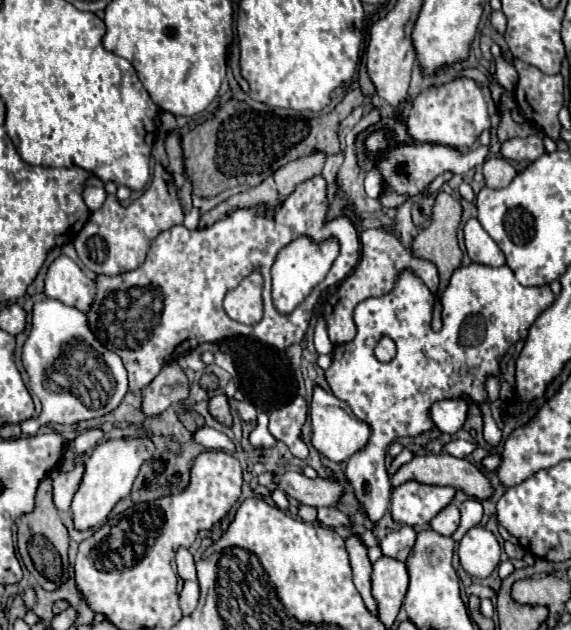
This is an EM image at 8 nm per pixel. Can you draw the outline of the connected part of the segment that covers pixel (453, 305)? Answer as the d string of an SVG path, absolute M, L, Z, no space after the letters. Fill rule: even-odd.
M470 264L470 266L460 266L446 288L446 294L442 294L440 304L442 304L442 330L434 332L431 328L432 310L435 297L428 290L428 286L412 272L404 270L400 272L396 286L392 288L390 294L378 296L378 298L368 298L362 300L354 308L354 324L356 324L356 336L350 342L336 344L332 352L332 364L326 370L326 380L332 388L332 394L340 400L344 400L352 412L364 420L372 434L368 444L356 452L344 470L344 476L350 484L350 488L356 492L360 502L366 508L366 514L378 522L384 512L390 506L390 492L388 492L388 474L386 474L386 454L388 446L396 438L406 438L406 436L420 436L424 432L434 430L434 422L430 418L430 408L432 404L440 400L458 400L458 398L470 398L475 403L488 400L486 392L486 380L488 376L498 376L500 374L500 358L506 356L508 348L516 344L518 340L524 340L528 334L528 328L532 322L538 318L540 312L544 312L552 302L552 290L550 286L536 286L536 288L526 288L518 284L514 278L512 270L508 266L492 268L492 266L482 266L482 264ZM382 336L392 336L396 340L396 356L390 362L378 362L374 358L374 346L378 338Z

